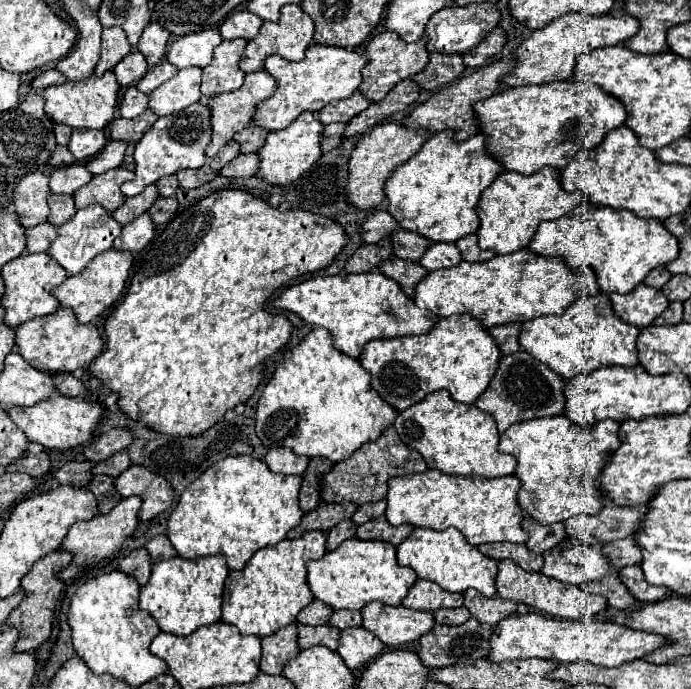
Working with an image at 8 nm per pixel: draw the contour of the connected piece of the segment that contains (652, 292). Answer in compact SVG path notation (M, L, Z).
M644 283L638 285L634 291L624 293L624 295L612 293L610 299L612 299L614 313L622 321L632 323L636 327L650 325L670 305L668 299L664 299L664 293L660 289L648 287Z

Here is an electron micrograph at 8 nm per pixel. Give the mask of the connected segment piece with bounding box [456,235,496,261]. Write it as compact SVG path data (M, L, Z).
M468 235L468 237L458 239L456 247L460 249L464 261L488 261L488 259L492 259L496 255L494 251L482 251L478 247L478 237L476 235Z

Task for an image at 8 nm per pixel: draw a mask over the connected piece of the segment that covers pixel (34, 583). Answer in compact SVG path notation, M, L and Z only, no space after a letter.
M54 551L48 553L46 557L42 557L32 571L22 579L22 589L26 591L26 599L12 611L12 615L8 617L8 625L22 629L20 631L20 639L16 643L16 651L34 651L40 643L44 643L50 633L52 633L52 625L54 625L54 615L56 615L56 605L60 601L60 595L66 587L66 583L58 577L58 573L62 569L66 569L72 563L72 553L68 551Z

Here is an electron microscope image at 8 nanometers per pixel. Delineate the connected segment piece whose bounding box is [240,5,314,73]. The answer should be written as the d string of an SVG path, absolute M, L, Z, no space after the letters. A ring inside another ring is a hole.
M284 5L280 9L280 21L278 23L270 23L270 21L264 21L262 23L262 29L260 33L248 41L244 53L242 53L242 59L240 59L240 69L244 73L254 73L254 71L260 71L264 67L264 59L272 53L288 59L288 61L300 61L304 59L304 53L306 49L312 45L314 41L314 23L308 15L304 15L304 11L300 11L300 5Z

